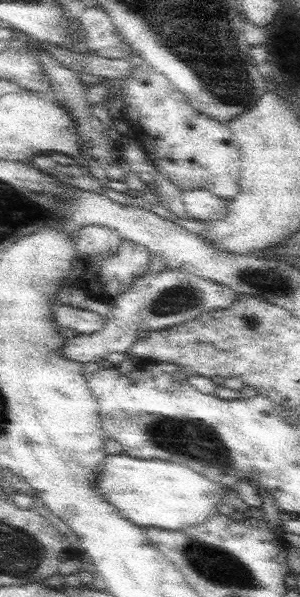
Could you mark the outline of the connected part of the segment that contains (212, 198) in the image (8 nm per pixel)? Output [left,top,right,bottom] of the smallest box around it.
[182,189,229,222]

